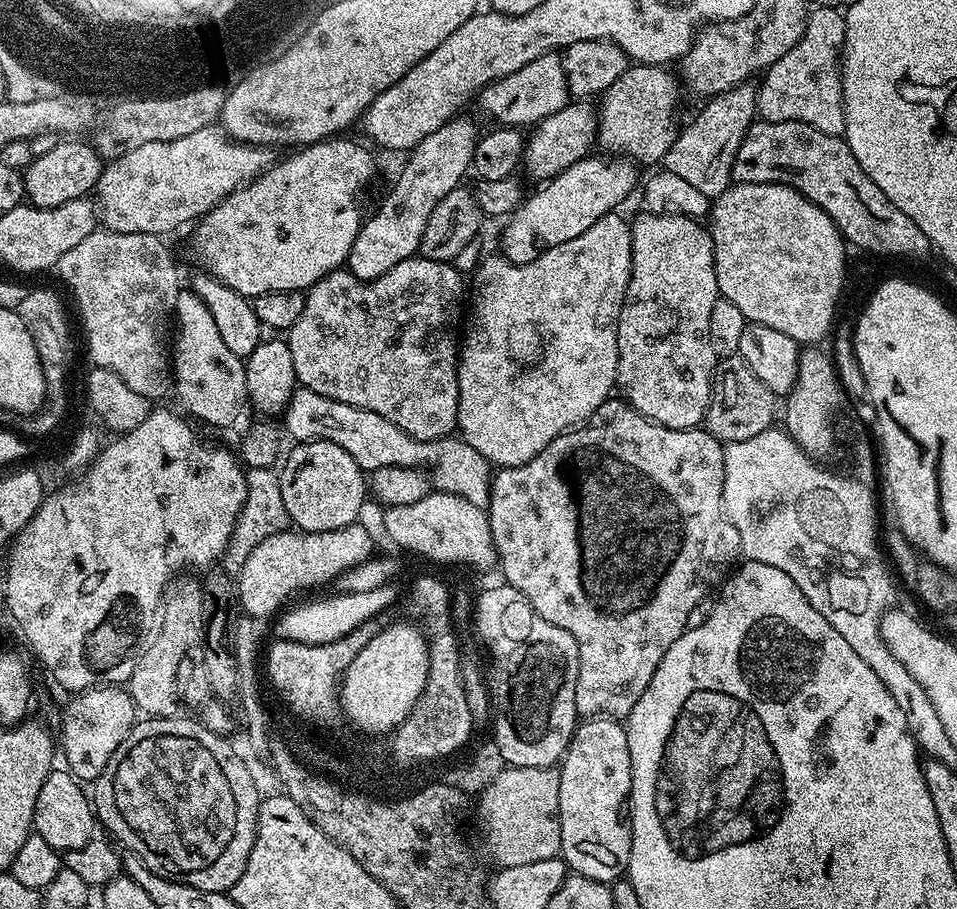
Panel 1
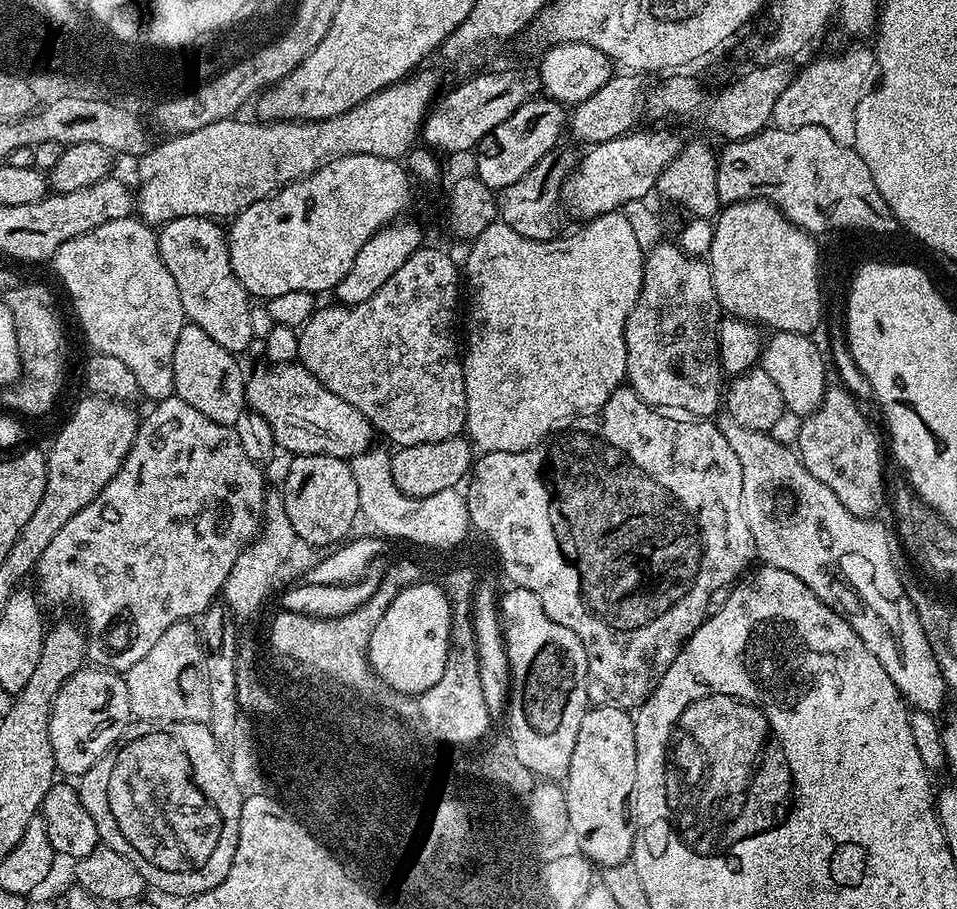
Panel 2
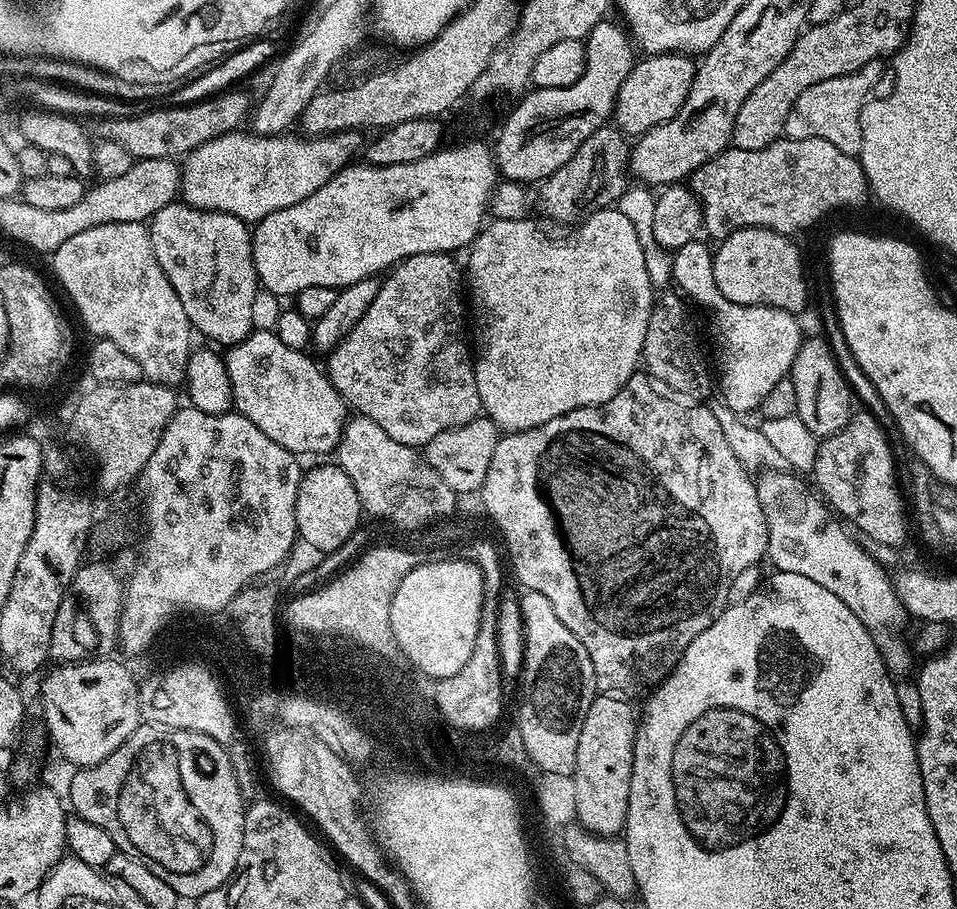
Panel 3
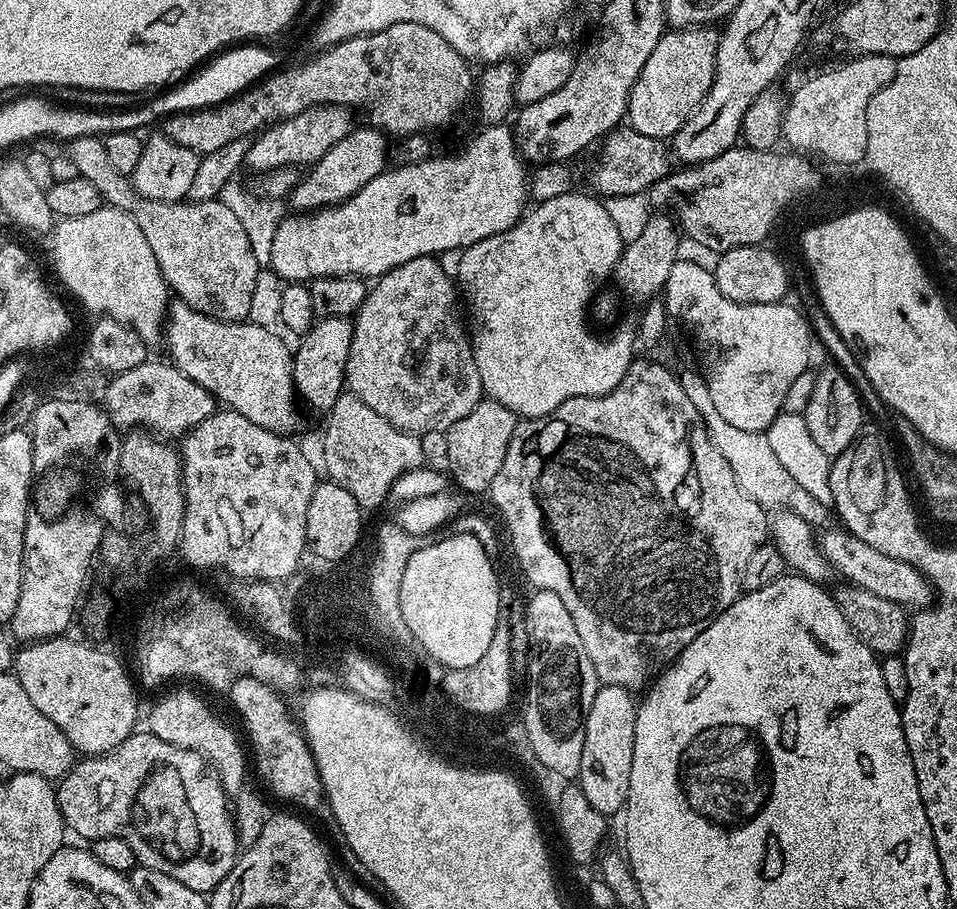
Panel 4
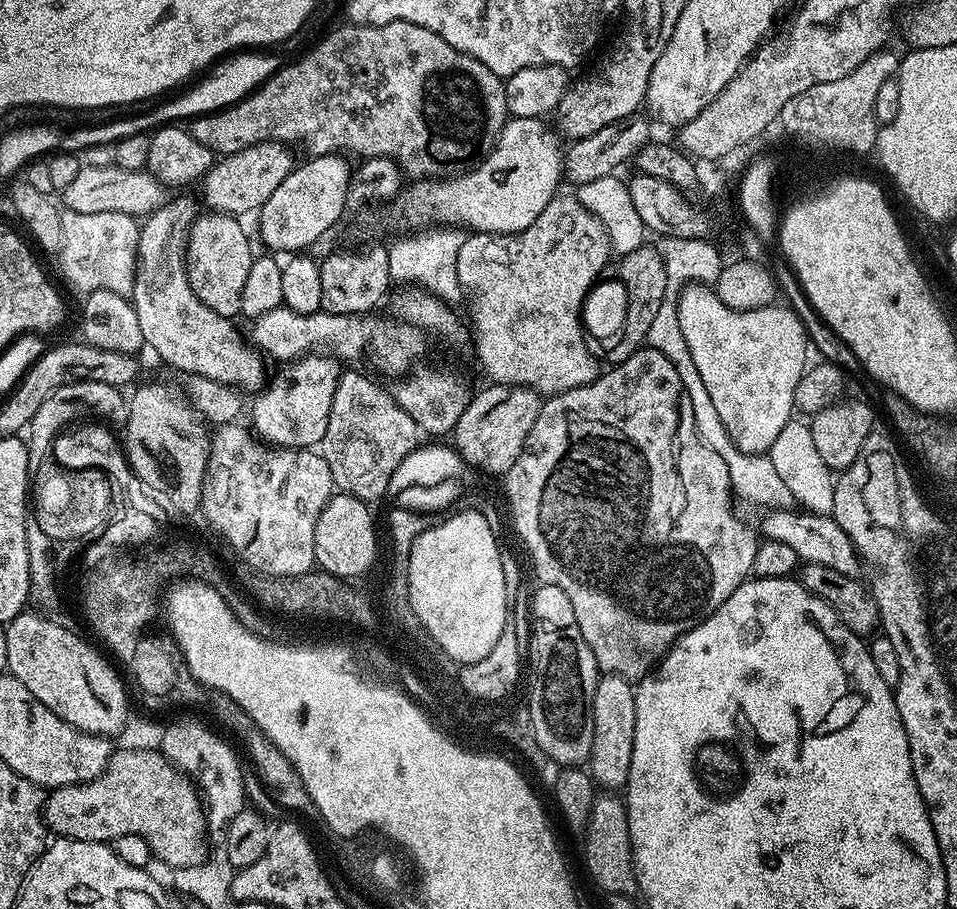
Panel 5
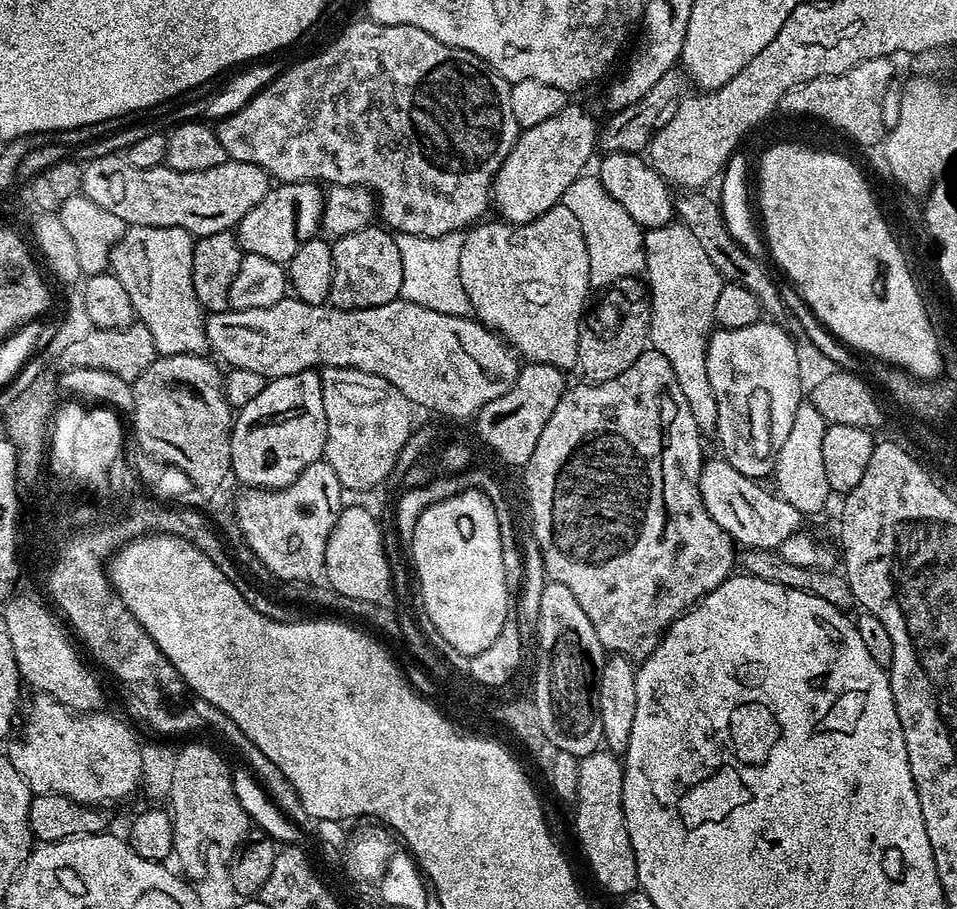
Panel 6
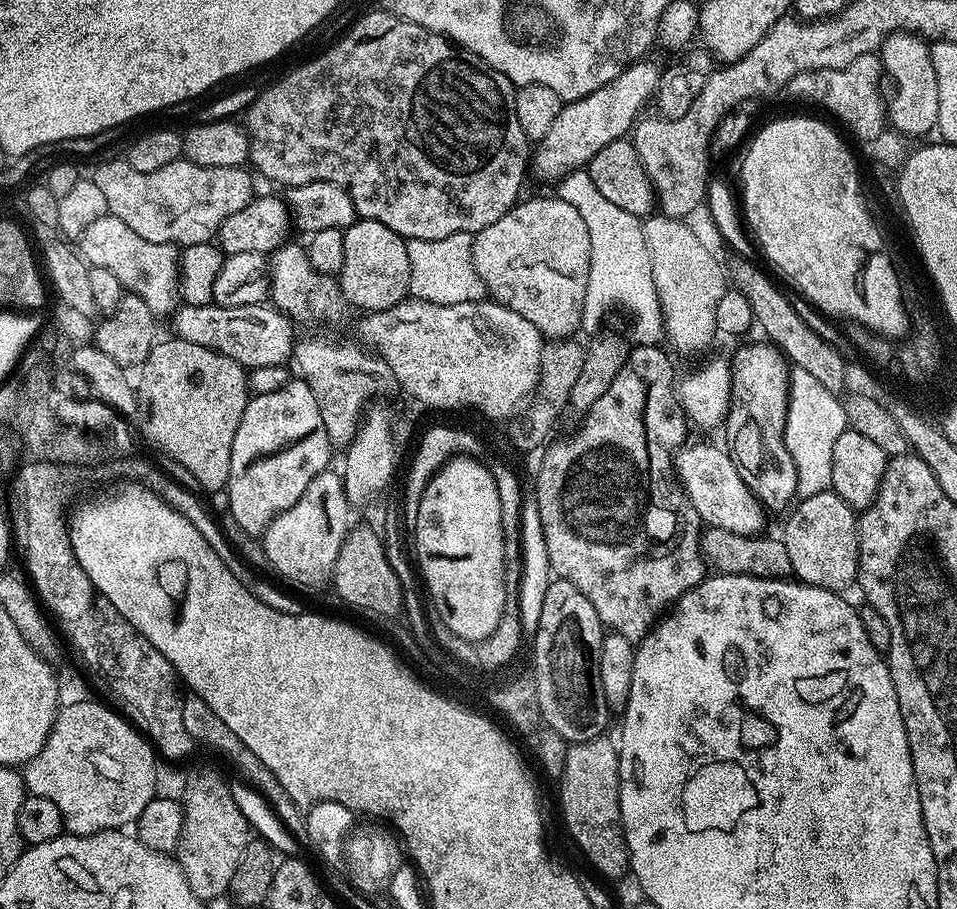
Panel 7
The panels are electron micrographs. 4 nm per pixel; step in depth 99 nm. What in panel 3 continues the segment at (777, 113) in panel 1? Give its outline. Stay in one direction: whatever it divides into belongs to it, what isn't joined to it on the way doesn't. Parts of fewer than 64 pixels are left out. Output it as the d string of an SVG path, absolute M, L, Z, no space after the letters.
M875 60L862 66L862 70L858 70L854 74L826 78L826 82L818 82L806 90L802 90L802 94L798 94L798 102L794 102L794 106L790 106L790 114L786 114L784 136L790 140L826 138L826 142L838 146L838 150L859 157L862 150L863 106L873 95L872 87L879 82L884 67L885 65L881 61Z

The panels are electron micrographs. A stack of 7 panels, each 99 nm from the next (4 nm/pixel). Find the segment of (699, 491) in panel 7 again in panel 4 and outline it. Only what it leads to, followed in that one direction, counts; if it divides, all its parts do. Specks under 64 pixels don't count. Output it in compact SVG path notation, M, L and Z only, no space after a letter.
M844 528L827 529L822 535L821 552L827 558L828 564L838 574L840 572L844 576L842 578L845 581L855 584L858 588L869 590L872 594L886 598L887 601L892 601L903 608L912 607L912 610L919 610L933 603L934 590L931 584L912 564L882 554L880 550L862 542Z

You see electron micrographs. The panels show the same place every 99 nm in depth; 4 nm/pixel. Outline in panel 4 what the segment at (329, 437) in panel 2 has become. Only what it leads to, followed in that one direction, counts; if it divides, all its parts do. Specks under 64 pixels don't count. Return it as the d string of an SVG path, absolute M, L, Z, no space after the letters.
M176 302L168 309L163 339L166 344L168 340L171 363L198 382L198 386L213 393L225 409L250 418L262 430L288 436L300 424L300 412L296 409L298 393L292 380L294 352L274 333L272 328L257 324L215 320Z

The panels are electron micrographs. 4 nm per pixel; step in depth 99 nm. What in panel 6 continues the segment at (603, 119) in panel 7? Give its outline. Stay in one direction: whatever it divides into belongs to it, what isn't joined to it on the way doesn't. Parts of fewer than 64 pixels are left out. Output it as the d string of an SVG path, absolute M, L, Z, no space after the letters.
M572 102L565 103L564 109L538 126L523 129L517 136L506 162L492 179L491 203L510 224L525 224L546 210L560 204L562 194L579 176L585 175L588 159L598 148L598 120L584 108Z

